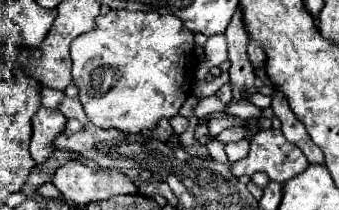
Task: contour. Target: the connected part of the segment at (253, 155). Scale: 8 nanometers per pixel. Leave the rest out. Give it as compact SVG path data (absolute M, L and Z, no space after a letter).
M268 129L266 133L258 133L250 139L248 157L232 163L232 173L240 177L264 171L272 181L282 183L302 173L308 165L306 155L294 147L294 143L290 143L282 131Z

